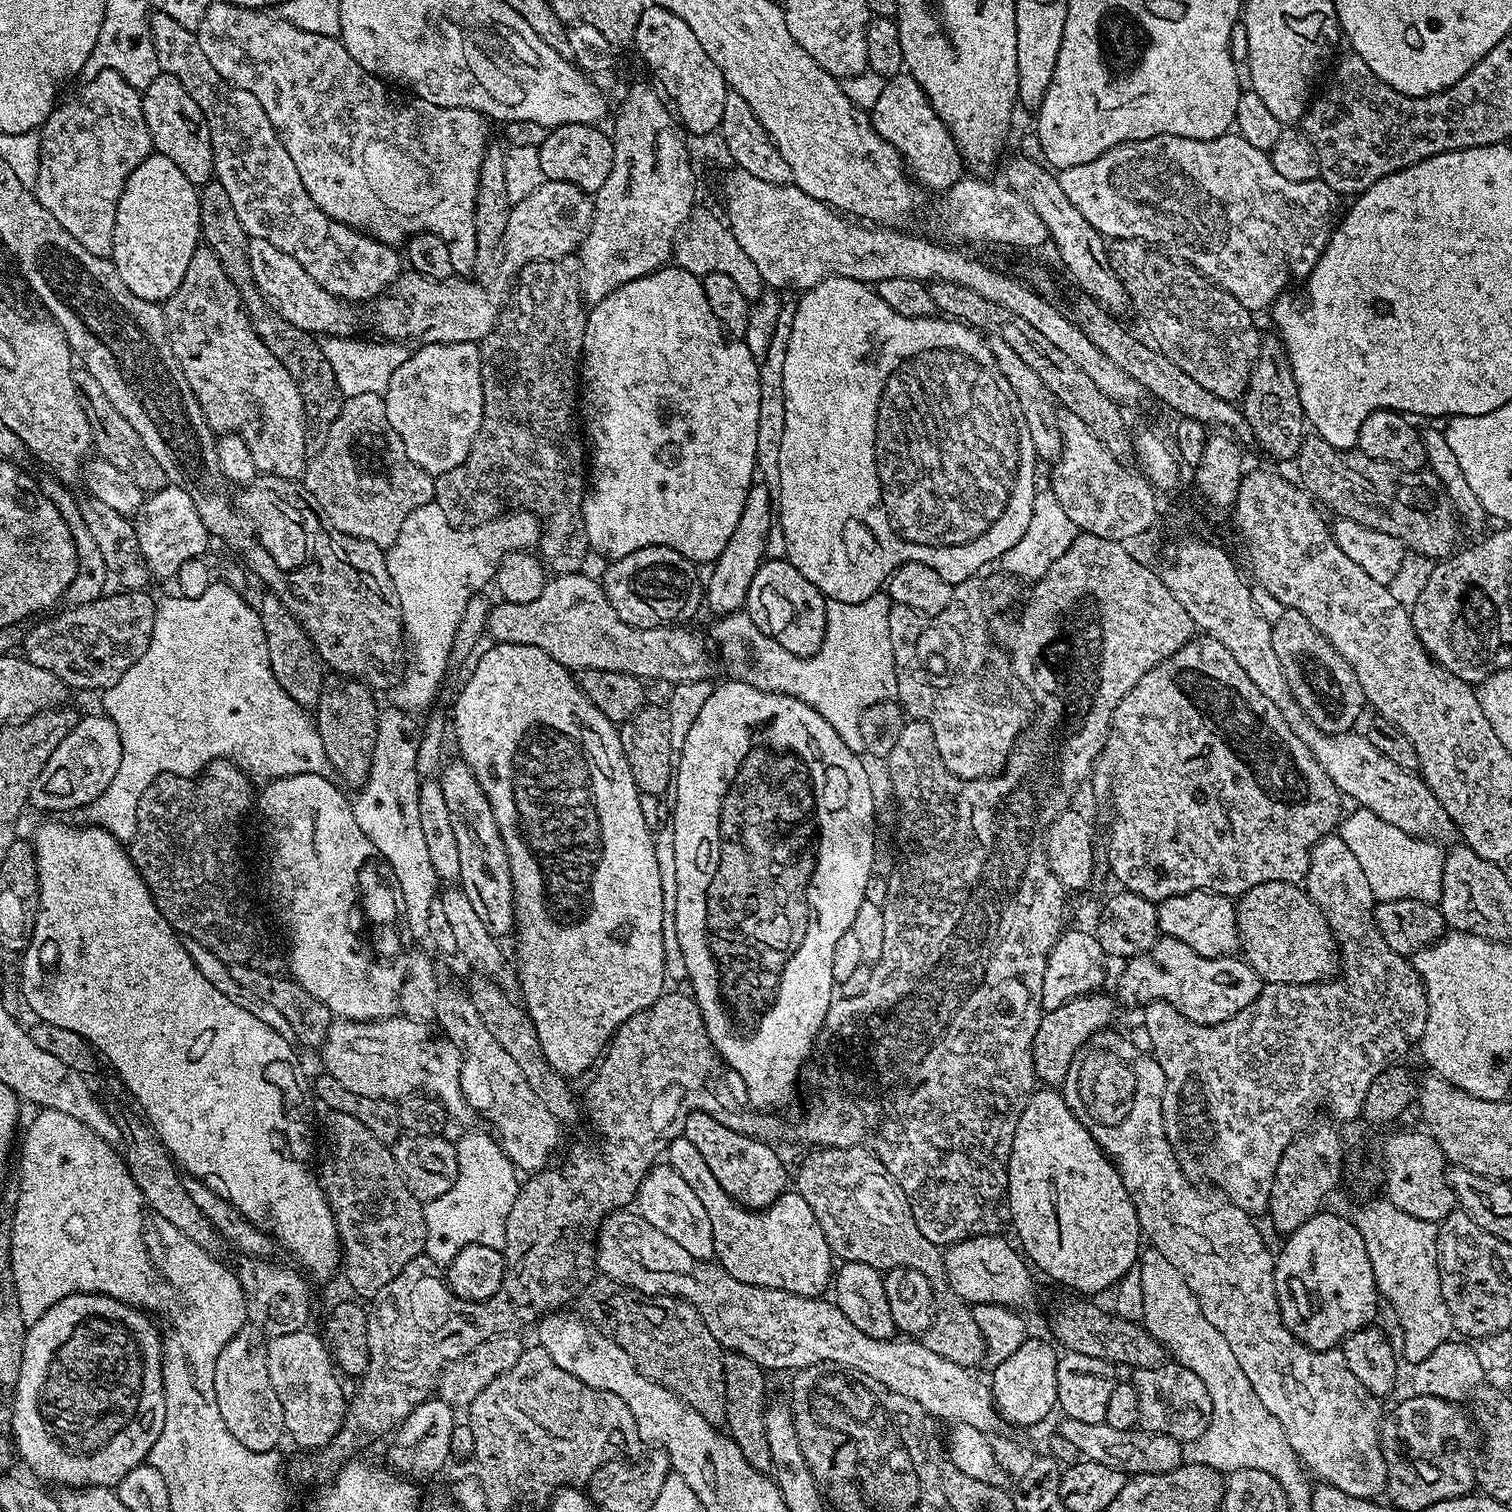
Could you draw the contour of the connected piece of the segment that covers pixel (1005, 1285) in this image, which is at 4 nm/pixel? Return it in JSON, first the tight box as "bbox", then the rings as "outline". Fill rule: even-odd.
{"bbox":[943,1234,1036,1310],"outline":[[[1000,1234],[971,1236],[968,1240],[959,1240],[957,1244],[949,1244],[943,1249],[944,1275],[948,1278],[949,1289],[965,1304],[1001,1304],[1003,1308],[1024,1310],[1035,1298],[1036,1284],[1032,1281],[1033,1269],[1029,1261],[1015,1247],[1012,1249],[1004,1238]]]}

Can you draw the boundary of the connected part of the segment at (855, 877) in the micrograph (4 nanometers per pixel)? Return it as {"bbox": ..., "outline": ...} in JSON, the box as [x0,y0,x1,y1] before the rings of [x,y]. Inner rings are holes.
{"bbox":[670,678,876,1110],"outline":[[[735,678],[729,679],[727,682],[729,684],[721,684],[720,682],[715,685],[713,693],[710,694],[710,698],[707,699],[702,710],[699,711],[698,718],[695,719],[693,726],[690,727],[689,734],[686,735],[685,745],[678,753],[678,763],[674,768],[676,805],[672,808],[670,823],[674,830],[674,874],[678,874],[676,929],[678,930],[678,943],[682,945],[682,954],[686,958],[687,983],[692,984],[690,992],[700,1008],[706,1026],[706,1034],[710,1038],[715,1055],[717,1057],[721,1056],[740,1075],[741,1082],[748,1087],[749,1098],[760,1107],[760,1110],[780,1110],[776,1108],[782,1107],[796,1092],[796,1079],[800,1076],[800,1067],[807,1062],[808,1055],[811,1052],[813,1055],[814,1045],[817,1043],[821,1028],[824,1027],[824,1019],[834,999],[834,985],[836,984],[834,978],[834,946],[838,946],[838,938],[842,938],[842,934],[852,930],[855,914],[865,900],[866,886],[872,875],[874,875],[875,868],[872,867],[876,864],[876,796],[872,793],[872,780],[868,777],[863,762],[859,760],[861,757],[852,752],[850,746],[846,746],[846,742],[842,742],[842,738],[838,738],[838,730],[834,730],[834,726],[830,726],[827,716],[818,714],[818,710],[806,706],[806,702],[788,696],[784,692],[767,692],[761,688],[743,684],[741,680]]]}

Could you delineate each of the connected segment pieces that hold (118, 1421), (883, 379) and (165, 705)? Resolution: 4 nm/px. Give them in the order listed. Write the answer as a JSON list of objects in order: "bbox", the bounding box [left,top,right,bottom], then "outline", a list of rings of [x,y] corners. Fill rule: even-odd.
[{"bbox":[10,1292,164,1488],"outline":[[[79,1292],[76,1296],[67,1296],[58,1301],[54,1306],[50,1306],[50,1310],[46,1310],[46,1314],[42,1314],[42,1318],[31,1321],[30,1327],[27,1329],[24,1338],[24,1349],[22,1350],[22,1370],[18,1374],[18,1382],[14,1389],[16,1397],[12,1400],[12,1428],[10,1427],[10,1439],[14,1445],[14,1452],[17,1457],[24,1459],[24,1464],[37,1476],[35,1479],[49,1480],[52,1484],[60,1484],[64,1488],[112,1488],[120,1483],[122,1478],[126,1478],[126,1474],[130,1474],[130,1470],[134,1470],[139,1464],[145,1463],[150,1454],[150,1450],[154,1446],[154,1442],[158,1442],[158,1438],[162,1434],[162,1422],[164,1421],[164,1358],[162,1355],[162,1332],[158,1327],[157,1321],[153,1319],[149,1313],[143,1308],[131,1308],[128,1304],[118,1302],[109,1296],[95,1296],[89,1292]]]},{"bbox":[778,276,1038,602],"outline":[[[831,276],[818,282],[818,286],[809,288],[797,300],[800,301],[796,304],[796,313],[790,316],[790,346],[786,350],[786,366],[782,370],[786,430],[782,430],[782,450],[778,454],[778,527],[788,543],[787,560],[825,598],[838,602],[862,602],[881,591],[882,585],[898,567],[896,552],[908,560],[930,566],[930,570],[938,570],[938,574],[953,586],[995,565],[1000,556],[1026,533],[1038,491],[1038,457],[1030,430],[1026,430],[1026,418],[1022,418],[1022,406],[1018,406],[1018,398],[1014,398],[1010,382],[1002,378],[987,339],[975,328],[961,324],[955,318],[945,318],[940,314],[907,317],[895,313],[879,297],[875,287],[854,278]],[[892,524],[924,524],[924,544],[916,540],[899,540]]]},{"bbox":[86,582,333,842],"outline":[[[213,582],[198,598],[186,598],[173,594],[173,596],[166,597],[164,601],[161,599],[156,606],[156,621],[150,644],[146,646],[146,654],[142,654],[142,658],[138,658],[138,662],[134,662],[134,666],[130,666],[130,670],[126,670],[126,674],[122,674],[122,678],[118,678],[118,682],[114,682],[114,686],[103,689],[104,708],[102,708],[102,712],[103,715],[112,719],[114,726],[118,726],[118,734],[122,742],[122,762],[118,762],[118,774],[114,774],[114,780],[110,782],[110,786],[106,786],[106,790],[102,790],[100,797],[88,804],[86,815],[88,815],[87,823],[89,825],[114,834],[114,838],[118,838],[122,842],[131,842],[138,826],[136,817],[138,802],[144,791],[159,776],[165,776],[168,772],[175,776],[195,777],[203,772],[213,760],[230,760],[240,771],[247,772],[249,777],[255,778],[257,781],[260,779],[260,782],[277,780],[283,776],[293,776],[294,774],[318,774],[326,777],[333,775],[330,758],[326,758],[326,746],[322,746],[322,738],[318,734],[316,721],[310,715],[309,709],[298,706],[298,702],[294,702],[294,698],[290,698],[290,694],[286,694],[286,690],[282,690],[278,678],[274,678],[274,670],[270,666],[270,650],[266,650],[266,630],[262,630],[262,618],[259,611],[253,605],[251,608],[235,590],[237,589],[231,583]]]}]

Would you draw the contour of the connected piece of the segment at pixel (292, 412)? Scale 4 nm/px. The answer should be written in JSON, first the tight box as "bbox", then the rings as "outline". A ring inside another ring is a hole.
{"bbox":[162,246,310,480],"outline":[[[201,246],[194,250],[194,258],[190,258],[190,266],[186,266],[186,278],[182,278],[182,286],[178,286],[178,290],[174,290],[174,294],[169,300],[163,301],[162,307],[164,309],[164,321],[168,327],[168,341],[174,350],[174,358],[178,358],[178,366],[182,366],[182,374],[186,374],[186,382],[190,382],[190,390],[195,394],[202,414],[212,428],[213,433],[241,436],[250,450],[257,473],[286,478],[287,480],[303,477],[306,467],[304,451],[310,448],[310,437],[304,419],[302,394],[298,390],[294,378],[286,370],[286,366],[282,366],[282,362],[278,362],[278,358],[274,358],[274,354],[270,352],[266,342],[262,342],[262,338],[252,328],[252,317],[248,315],[248,310],[245,301],[240,295],[240,291],[236,288],[235,282],[226,274],[222,262],[211,248]]]}

